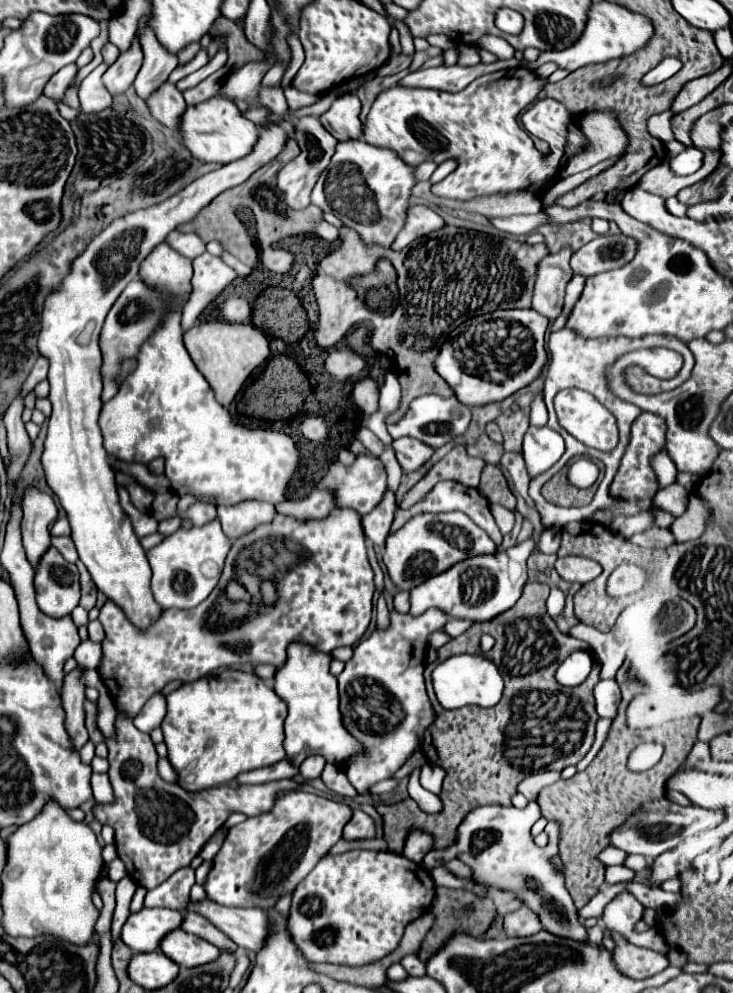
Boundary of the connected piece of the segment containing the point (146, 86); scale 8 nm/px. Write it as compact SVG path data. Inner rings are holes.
M144 15L138 23L138 31L142 33L142 51L144 51L144 65L134 81L134 89L142 99L148 99L154 89L158 89L162 83L168 81L168 75L178 67L178 55L174 53L166 53L166 49L162 49L162 45L158 45L158 39L154 37L154 33L150 33L150 29L146 29L146 21L152 17Z

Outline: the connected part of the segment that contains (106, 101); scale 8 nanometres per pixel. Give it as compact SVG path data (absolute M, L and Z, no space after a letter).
M102 63L100 67L96 67L82 83L78 89L78 97L80 97L80 107L86 113L98 113L106 107L112 105L112 97L108 93L108 89L102 83L102 73L106 73L108 65Z

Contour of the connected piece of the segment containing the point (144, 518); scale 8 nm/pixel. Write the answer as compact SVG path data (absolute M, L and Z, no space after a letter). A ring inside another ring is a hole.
M117 486L120 504L126 513L130 515L130 521L132 521L132 527L136 531L136 535L142 539L146 535L152 535L156 533L156 527L158 527L158 521L148 515L148 513L140 513L132 503L130 503L130 496L128 491L123 486Z

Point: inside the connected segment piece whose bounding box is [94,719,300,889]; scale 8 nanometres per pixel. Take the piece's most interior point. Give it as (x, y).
(160, 828)

